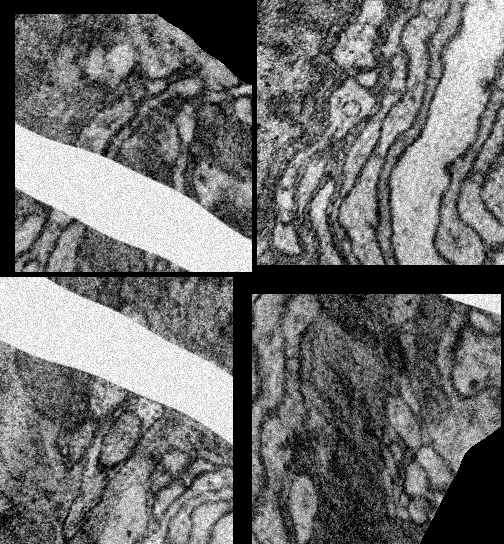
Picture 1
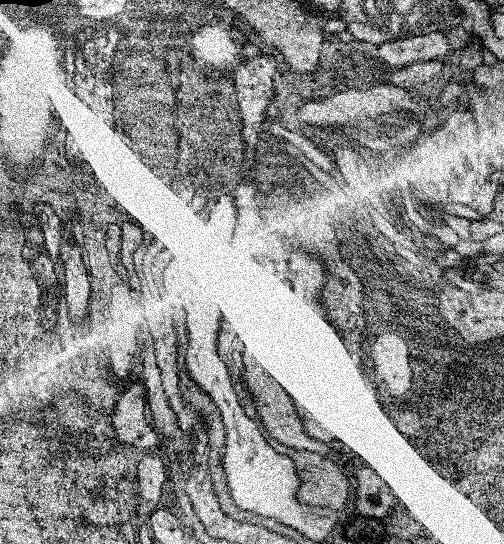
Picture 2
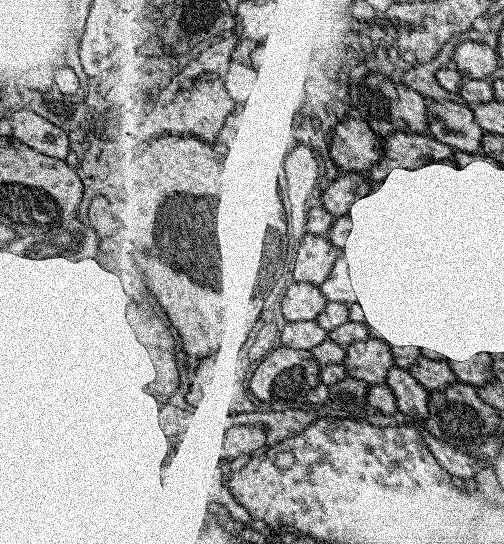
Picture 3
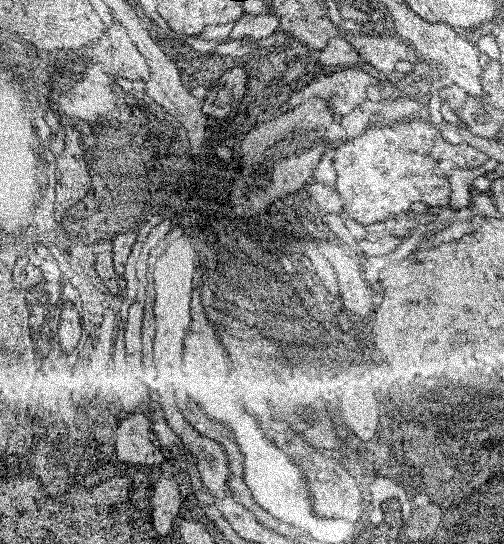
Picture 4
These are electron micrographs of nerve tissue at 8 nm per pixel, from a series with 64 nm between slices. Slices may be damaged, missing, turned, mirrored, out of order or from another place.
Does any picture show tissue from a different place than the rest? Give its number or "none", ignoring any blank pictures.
3

